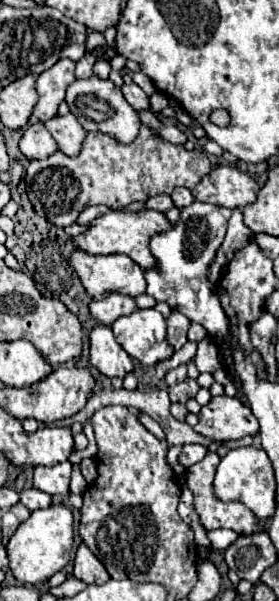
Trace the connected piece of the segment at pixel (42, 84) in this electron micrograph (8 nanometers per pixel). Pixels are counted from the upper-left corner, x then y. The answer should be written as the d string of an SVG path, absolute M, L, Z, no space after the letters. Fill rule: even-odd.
M59 60L55 66L37 76L35 90L39 94L39 100L33 110L33 116L37 120L45 122L57 116L57 106L65 98L67 86L75 80L73 72L75 72L73 60Z

